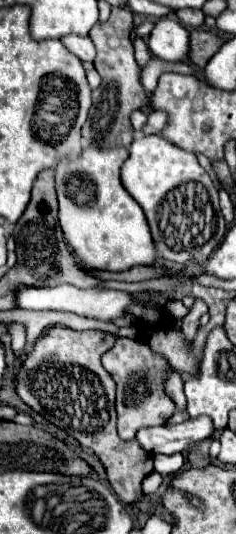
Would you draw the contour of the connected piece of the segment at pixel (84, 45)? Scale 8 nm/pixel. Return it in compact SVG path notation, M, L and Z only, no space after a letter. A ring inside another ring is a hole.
M71 34L71 36L61 38L61 42L63 42L65 48L67 48L69 52L73 52L79 60L83 60L83 62L95 60L95 46L93 46L93 42L91 42L89 36L75 36L75 34Z

